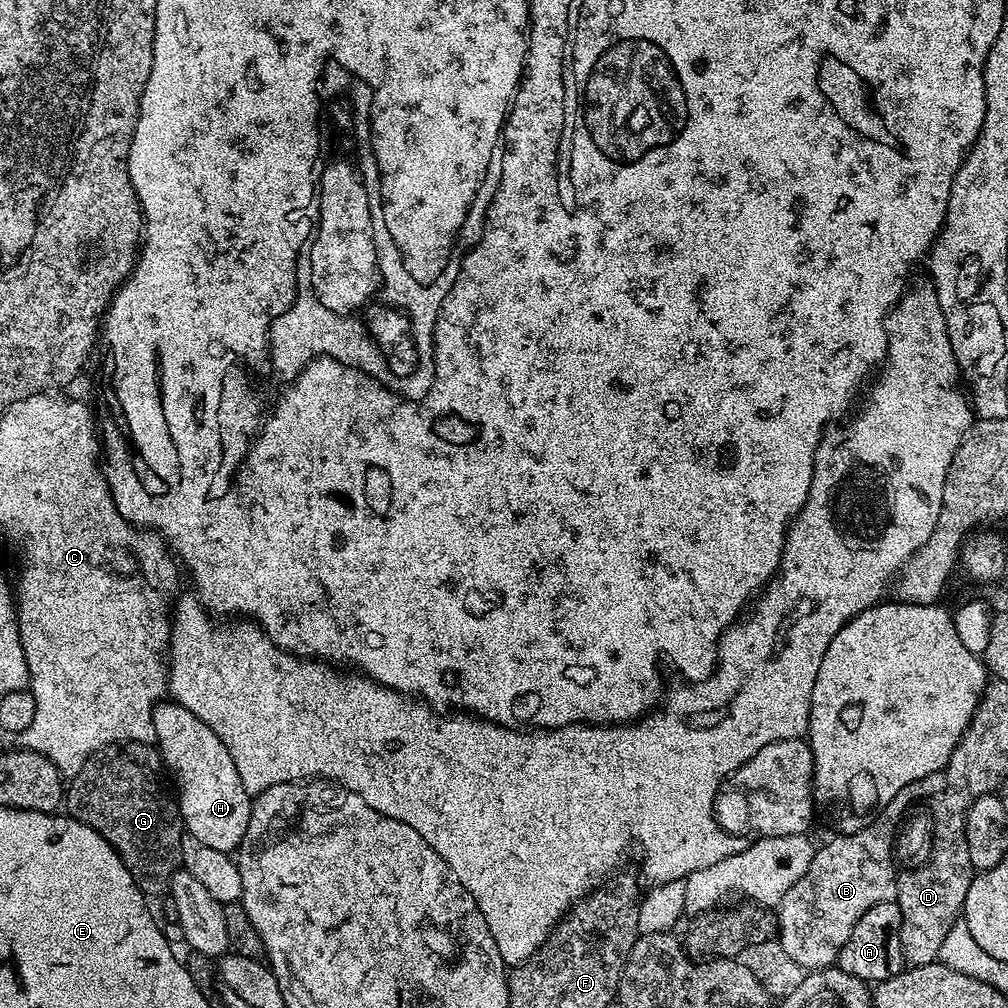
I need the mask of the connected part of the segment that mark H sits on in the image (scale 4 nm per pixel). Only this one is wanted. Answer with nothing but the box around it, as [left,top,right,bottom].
[152,702,253,853]

